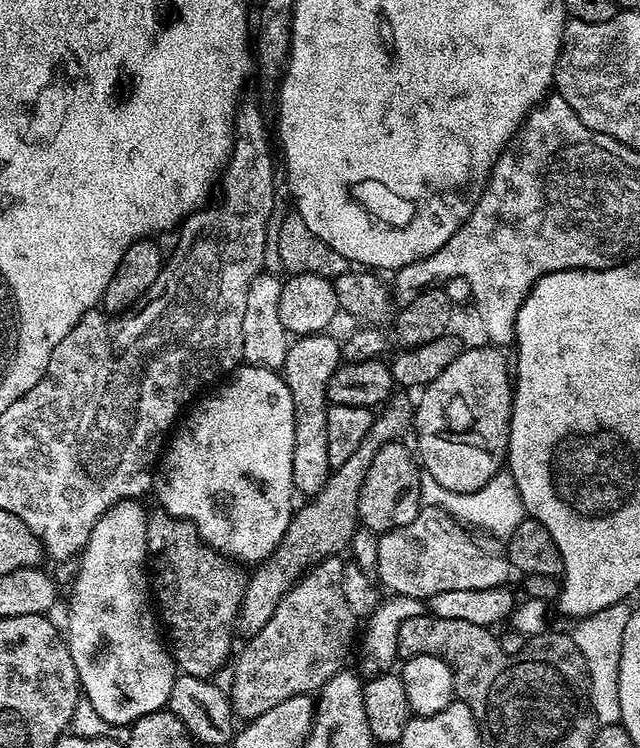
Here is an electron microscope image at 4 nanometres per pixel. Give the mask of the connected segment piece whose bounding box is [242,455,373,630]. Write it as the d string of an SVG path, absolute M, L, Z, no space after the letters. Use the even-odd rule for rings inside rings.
M351 455L349 461L329 473L327 482L306 502L308 504L293 513L286 534L278 546L253 571L254 577L244 586L242 616L243 619L245 616L252 620L254 630L266 626L278 602L305 571L323 559L338 555L336 553L343 549L345 551L351 545L353 534L358 530L358 498L371 462L373 460L360 460L360 456Z

